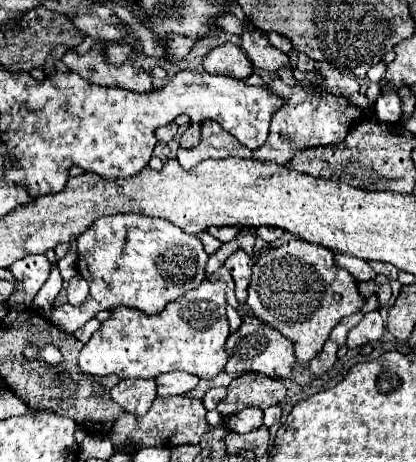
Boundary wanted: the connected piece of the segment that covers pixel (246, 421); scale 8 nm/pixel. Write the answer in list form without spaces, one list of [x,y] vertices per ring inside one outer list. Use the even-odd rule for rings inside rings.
[[[244,408],[242,412],[238,412],[234,416],[228,416],[222,422],[226,424],[228,430],[232,430],[236,434],[246,434],[246,432],[252,432],[252,430],[260,428],[262,418],[264,418],[264,414],[262,414],[260,408]]]

